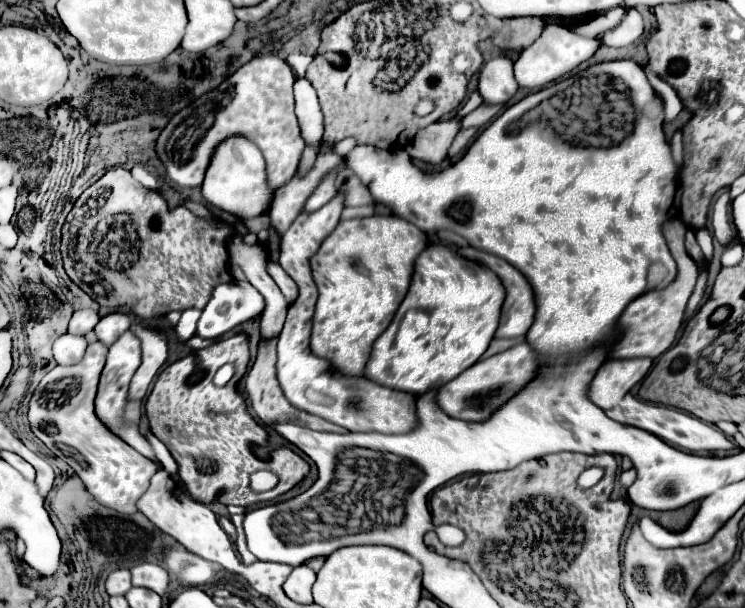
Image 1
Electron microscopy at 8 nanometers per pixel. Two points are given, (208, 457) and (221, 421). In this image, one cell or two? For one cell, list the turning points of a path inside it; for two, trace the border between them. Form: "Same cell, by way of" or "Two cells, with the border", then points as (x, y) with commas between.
Same cell, by way of (217, 442)

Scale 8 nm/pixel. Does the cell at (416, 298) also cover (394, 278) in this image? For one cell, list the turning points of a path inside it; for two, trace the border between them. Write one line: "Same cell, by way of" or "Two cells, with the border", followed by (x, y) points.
Two cells, with the border (367, 361), (373, 343), (388, 328), (396, 310), (398, 310), (402, 300), (406, 297), (419, 253), (426, 250), (431, 242)

